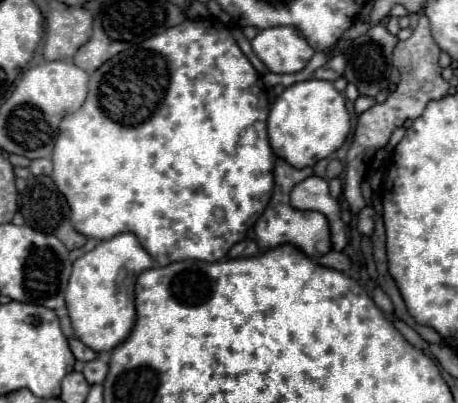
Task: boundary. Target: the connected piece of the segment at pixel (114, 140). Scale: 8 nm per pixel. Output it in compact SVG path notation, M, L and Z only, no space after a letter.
M213 16L195 20L187 18L183 24L173 26L163 34L155 34L145 42L141 42L139 46L113 56L95 74L91 74L89 94L85 104L75 114L63 118L63 122L59 124L59 136L51 156L53 158L51 178L57 184L59 192L69 202L71 222L77 232L97 240L107 240L121 232L133 232L139 238L141 246L151 254L151 258L159 266L167 266L179 260L219 262L237 242L241 242L247 236L247 230L257 222L259 214L263 214L267 202L271 200L275 154L267 140L267 128L265 128L267 114L269 114L269 102L261 78L247 60L247 56L239 50L229 28Z

